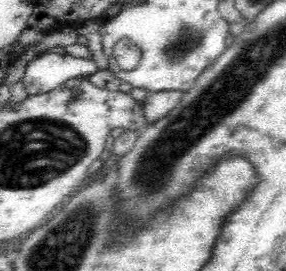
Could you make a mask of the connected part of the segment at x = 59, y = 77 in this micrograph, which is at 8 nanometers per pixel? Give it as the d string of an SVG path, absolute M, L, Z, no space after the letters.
M63 50L45 51L26 65L22 81L28 95L47 93L71 79L87 79L98 71L92 60L81 59Z

